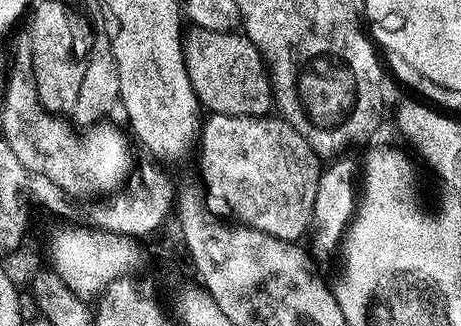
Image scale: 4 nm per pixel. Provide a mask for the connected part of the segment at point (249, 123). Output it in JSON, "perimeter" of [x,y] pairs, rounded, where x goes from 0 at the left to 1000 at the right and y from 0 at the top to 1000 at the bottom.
{"perimeter":[[[466,347],[449,362],[432,405],[427,469],[453,592],[490,623],[518,687],[618,739],[653,736],[672,696],[698,521],[681,460],[664,463],[670,439],[655,439],[655,451],[570,451],[560,433],[555,359]]]}

